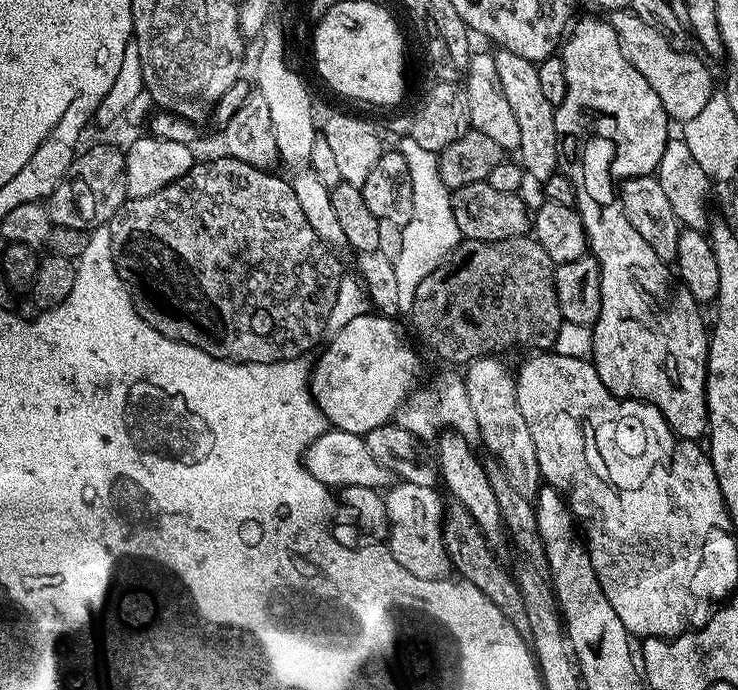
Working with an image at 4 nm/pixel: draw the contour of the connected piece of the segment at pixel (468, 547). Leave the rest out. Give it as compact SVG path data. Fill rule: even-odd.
M455 502L449 503L444 509L444 545L448 551L448 559L451 567L456 568L461 577L472 584L474 588L482 590L490 602L504 616L505 621L511 624L513 632L516 632L521 638L531 637L530 618L526 616L526 606L522 602L519 583L511 576L506 569L500 565L500 560L495 556L494 546L482 534L482 528L478 522L474 522L470 510L466 506Z

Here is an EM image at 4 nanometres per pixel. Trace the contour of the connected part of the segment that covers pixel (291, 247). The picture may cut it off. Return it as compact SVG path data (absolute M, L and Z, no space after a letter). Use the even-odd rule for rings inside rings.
M220 154L217 160L208 160L205 164L193 163L192 169L182 178L170 182L162 190L146 198L129 198L124 201L124 205L113 214L106 226L112 235L112 261L122 282L128 287L128 293L132 295L132 303L136 305L139 319L154 326L154 330L158 330L166 338L192 344L214 358L233 360L239 364L269 364L279 360L295 360L308 354L304 352L310 351L312 343L323 334L324 327L329 327L342 269L340 260L336 257L339 255L324 244L322 238L318 238L314 226L306 222L306 214L302 214L302 206L298 206L298 198L294 198L291 183L274 173L272 170L250 166L233 156Z

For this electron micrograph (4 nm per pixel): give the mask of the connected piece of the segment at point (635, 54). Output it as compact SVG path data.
M630 10L611 13L610 23L612 29L620 35L620 48L634 70L638 70L638 74L642 74L642 78L646 78L646 82L654 86L654 94L658 94L669 121L683 122L697 116L714 91L711 70L698 57L691 56L691 51L670 46L670 42L662 38L662 34L654 30L654 26L642 22L642 18L638 18Z

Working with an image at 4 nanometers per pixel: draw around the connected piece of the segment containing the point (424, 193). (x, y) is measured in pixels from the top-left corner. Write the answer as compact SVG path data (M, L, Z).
M411 134L401 139L398 150L406 158L406 166L410 166L410 186L414 198L410 222L403 225L402 252L394 262L398 274L398 302L401 309L408 310L412 307L418 282L422 282L426 274L430 274L432 269L437 268L460 245L462 237L458 222L454 222L450 189L440 177L437 153L418 146Z

